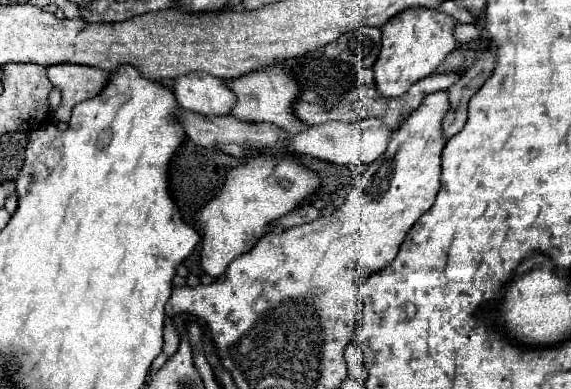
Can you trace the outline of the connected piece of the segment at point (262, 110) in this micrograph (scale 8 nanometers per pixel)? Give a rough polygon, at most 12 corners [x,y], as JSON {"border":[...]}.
{"border":[[273,65],[227,85],[233,115],[307,129],[291,109],[299,85],[289,65]]}

